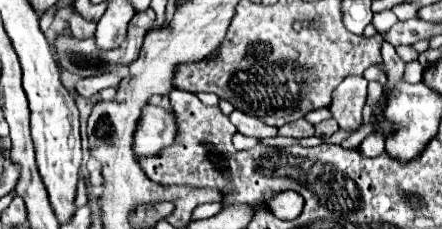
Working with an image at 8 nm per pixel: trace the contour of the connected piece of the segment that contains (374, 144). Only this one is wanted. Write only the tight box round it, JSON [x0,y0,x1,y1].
[360,132,384,158]

